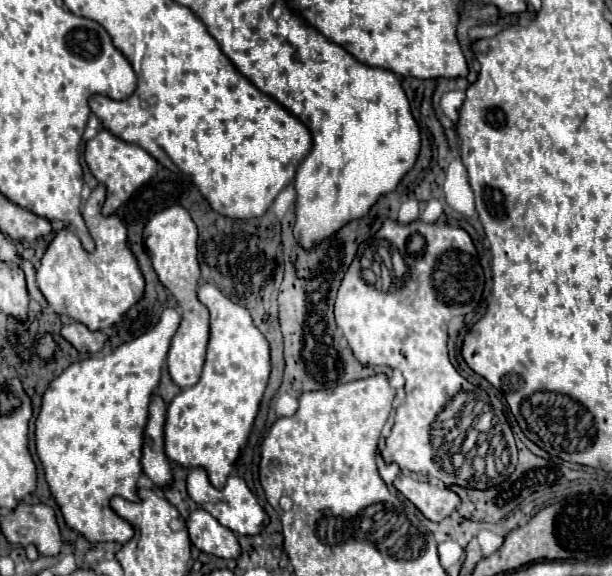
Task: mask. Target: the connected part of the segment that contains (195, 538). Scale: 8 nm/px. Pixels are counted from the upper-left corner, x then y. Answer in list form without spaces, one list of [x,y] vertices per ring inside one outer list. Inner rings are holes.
[[[192,511],[186,521],[186,527],[190,533],[190,541],[200,551],[222,559],[236,559],[240,555],[236,535],[228,527],[222,527],[208,511]]]

